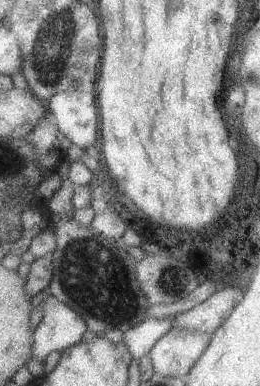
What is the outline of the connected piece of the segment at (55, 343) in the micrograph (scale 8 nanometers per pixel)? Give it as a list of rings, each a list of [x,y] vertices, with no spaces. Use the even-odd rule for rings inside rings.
[[[50,296],[41,303],[43,317],[33,335],[33,357],[44,360],[52,351],[60,352],[84,339],[87,322],[68,305]]]

